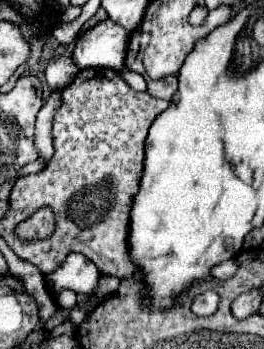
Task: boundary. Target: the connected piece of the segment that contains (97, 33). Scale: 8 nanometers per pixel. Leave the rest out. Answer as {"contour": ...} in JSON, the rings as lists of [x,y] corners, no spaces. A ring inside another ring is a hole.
{"contour":[[[107,18],[77,36],[77,42],[73,48],[73,62],[77,68],[119,70],[125,62],[127,42],[129,42],[129,32],[127,30],[123,32],[119,24]],[[121,52],[123,52],[123,62],[121,62]]]}

